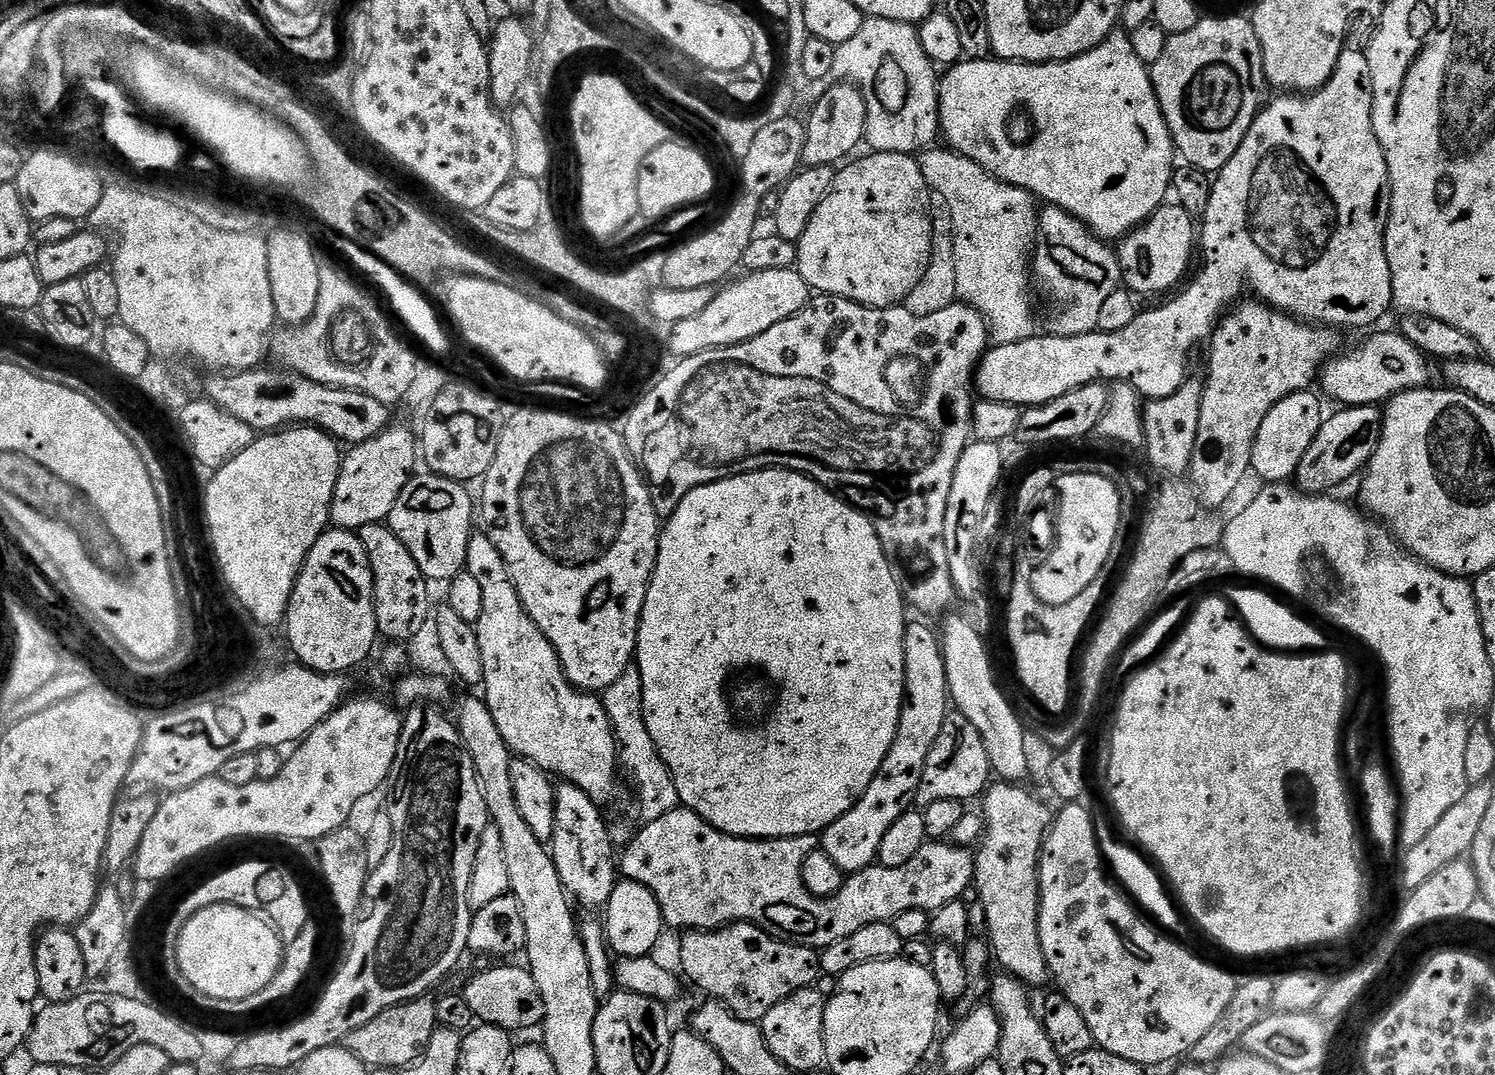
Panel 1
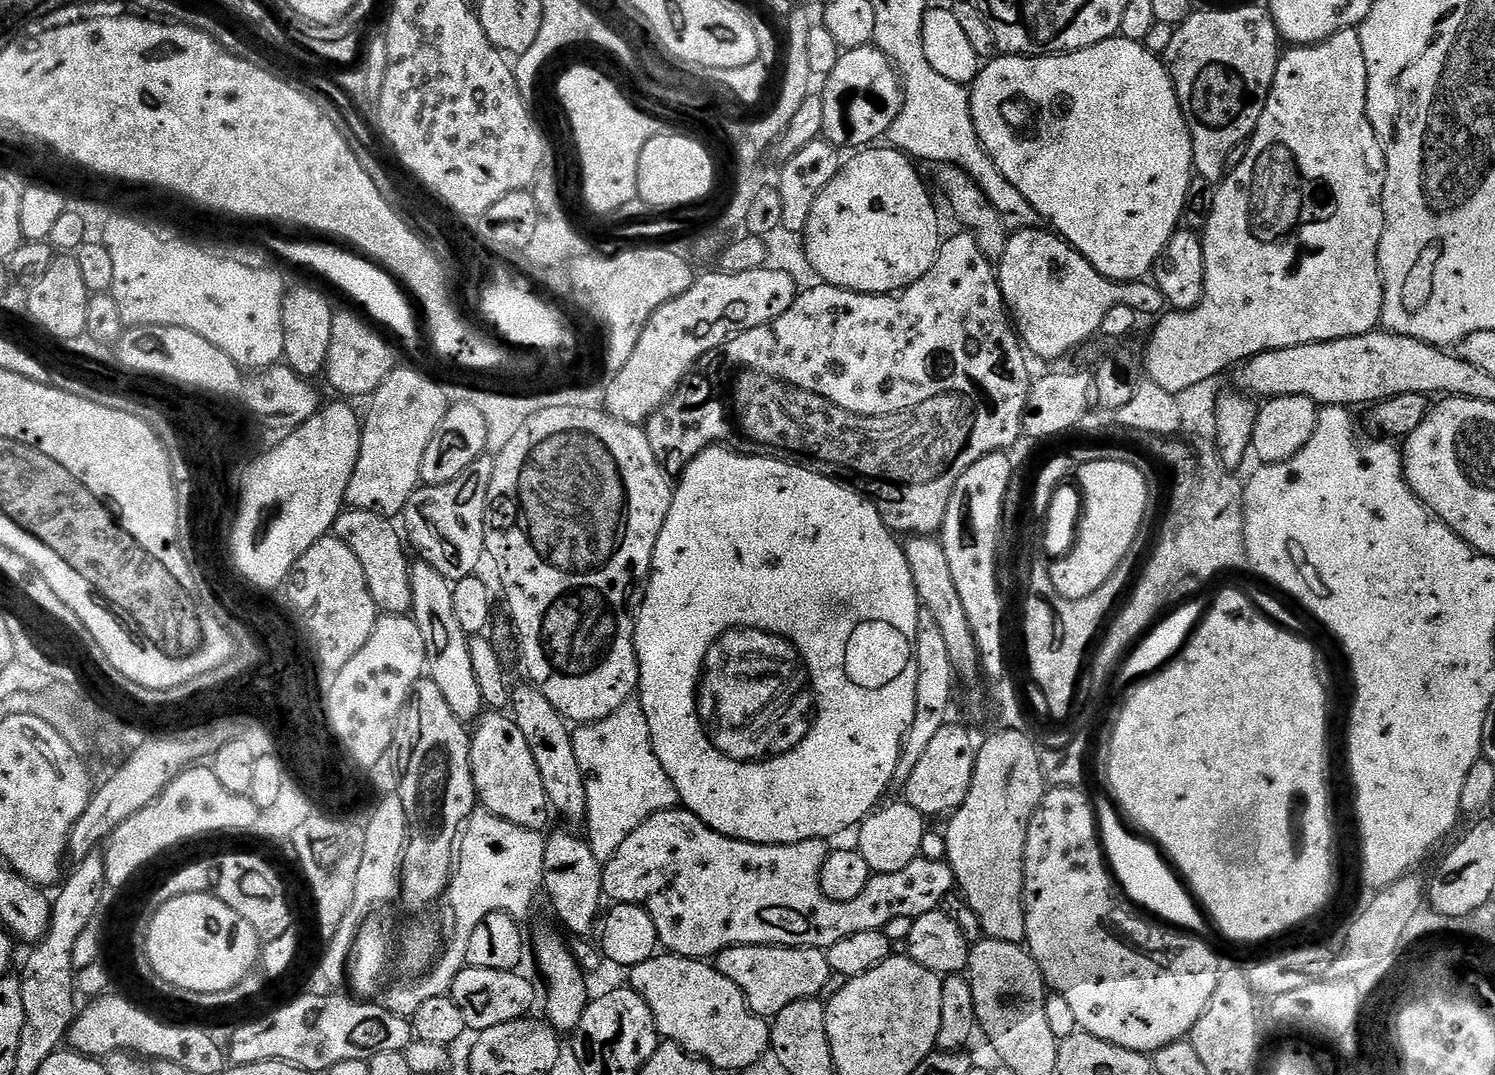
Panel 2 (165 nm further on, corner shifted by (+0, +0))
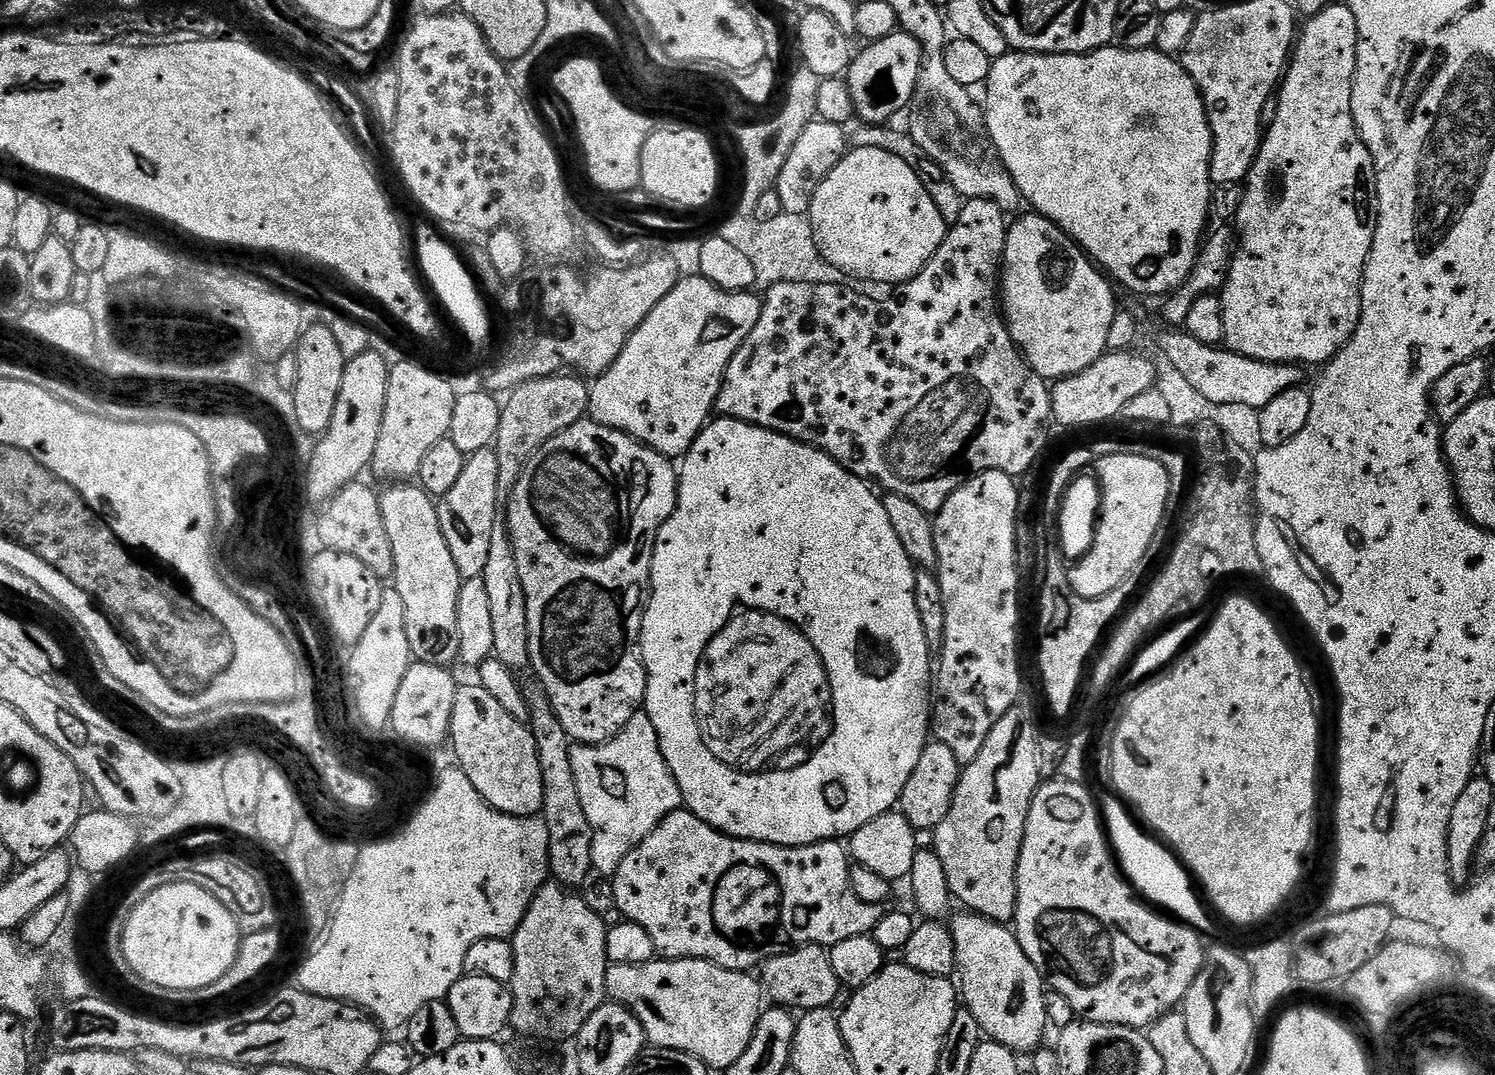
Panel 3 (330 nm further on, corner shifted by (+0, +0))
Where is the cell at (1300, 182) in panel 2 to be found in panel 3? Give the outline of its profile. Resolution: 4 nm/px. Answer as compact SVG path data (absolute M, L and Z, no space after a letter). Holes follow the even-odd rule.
M1334 2L1329 8L1323 8L1318 15L1307 17L1306 23L1308 25L1305 28L1303 25L1299 29L1298 39L1295 41L1282 83L1279 85L1278 99L1275 101L1276 113L1273 116L1271 113L1270 123L1263 133L1254 166L1242 184L1244 193L1240 196L1240 205L1236 208L1236 224L1234 223L1238 243L1233 251L1232 265L1219 297L1222 302L1224 344L1228 351L1271 364L1323 366L1344 349L1344 343L1354 334L1360 321L1362 310L1360 287L1364 281L1364 267L1376 233L1376 171L1374 158L1366 142L1362 142L1358 134L1352 113L1352 83L1356 77L1356 51L1360 41L1354 14L1349 10L1347 3Z

